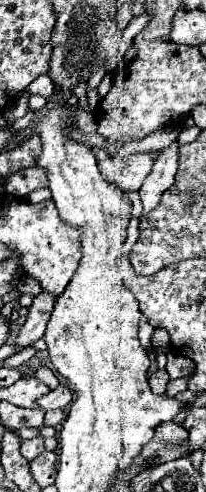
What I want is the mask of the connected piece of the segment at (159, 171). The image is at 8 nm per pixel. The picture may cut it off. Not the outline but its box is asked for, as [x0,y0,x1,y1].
[139,142,177,214]

